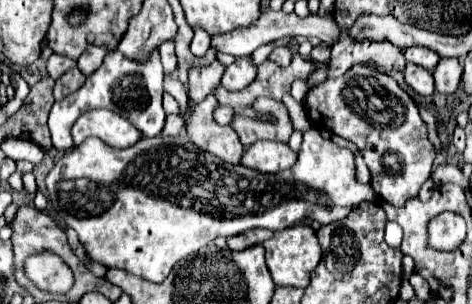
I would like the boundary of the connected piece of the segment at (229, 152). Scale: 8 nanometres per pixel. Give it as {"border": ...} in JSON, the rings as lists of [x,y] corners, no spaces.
{"border":[[[212,91],[201,103],[188,104],[190,117],[186,120],[188,138],[200,148],[206,150],[224,162],[238,164],[244,152],[244,146],[234,134],[232,126],[218,126],[213,119],[214,108],[217,108],[217,100]]]}

